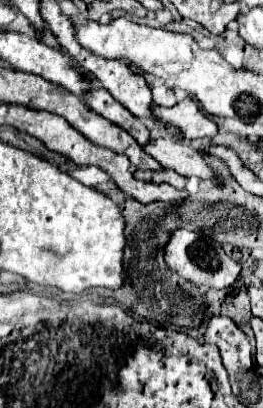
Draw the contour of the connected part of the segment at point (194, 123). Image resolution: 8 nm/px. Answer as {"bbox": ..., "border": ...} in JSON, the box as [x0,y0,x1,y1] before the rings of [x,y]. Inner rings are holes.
{"bbox":[153,99,217,139],"border":[[[183,99],[169,109],[153,105],[153,117],[161,125],[177,125],[183,139],[211,139],[217,135],[217,125],[199,111],[193,99]]]}

